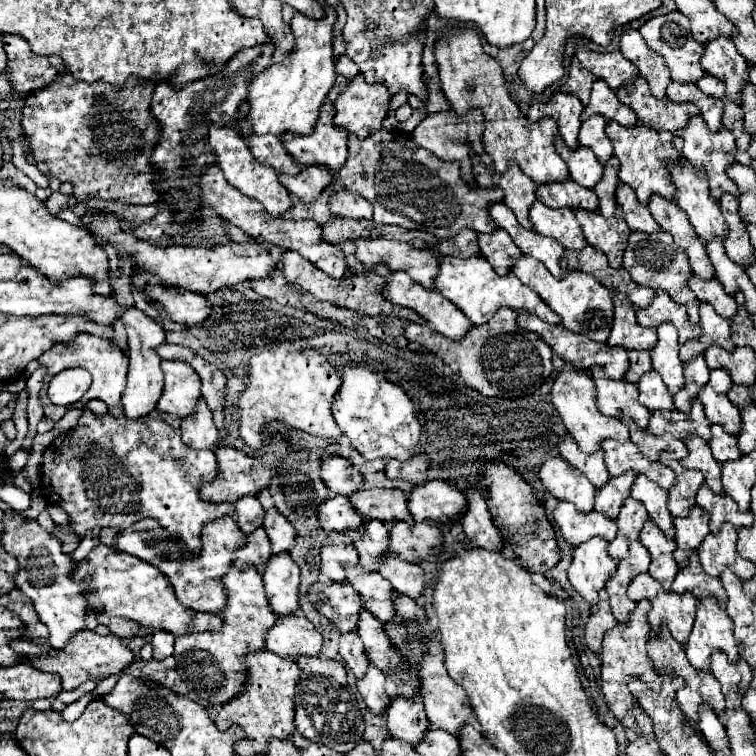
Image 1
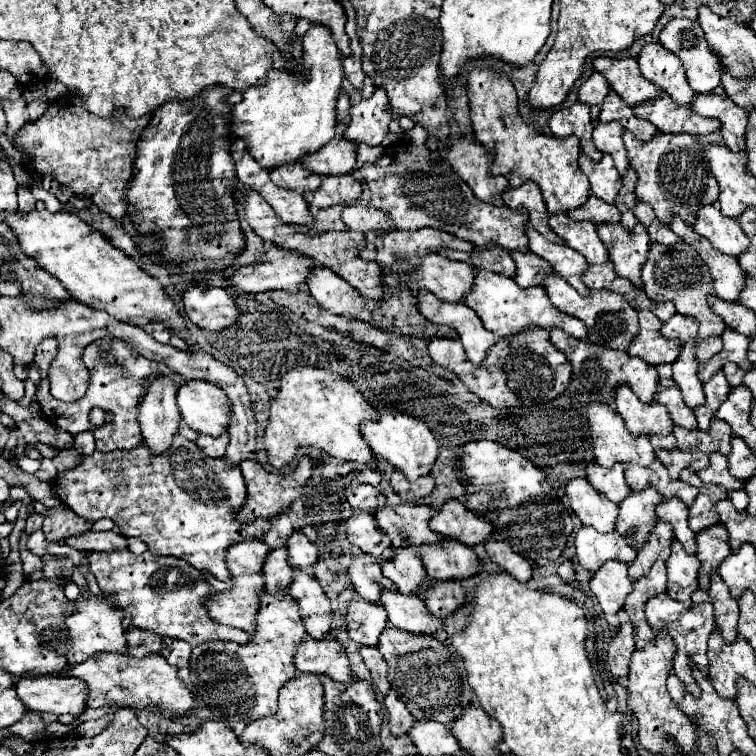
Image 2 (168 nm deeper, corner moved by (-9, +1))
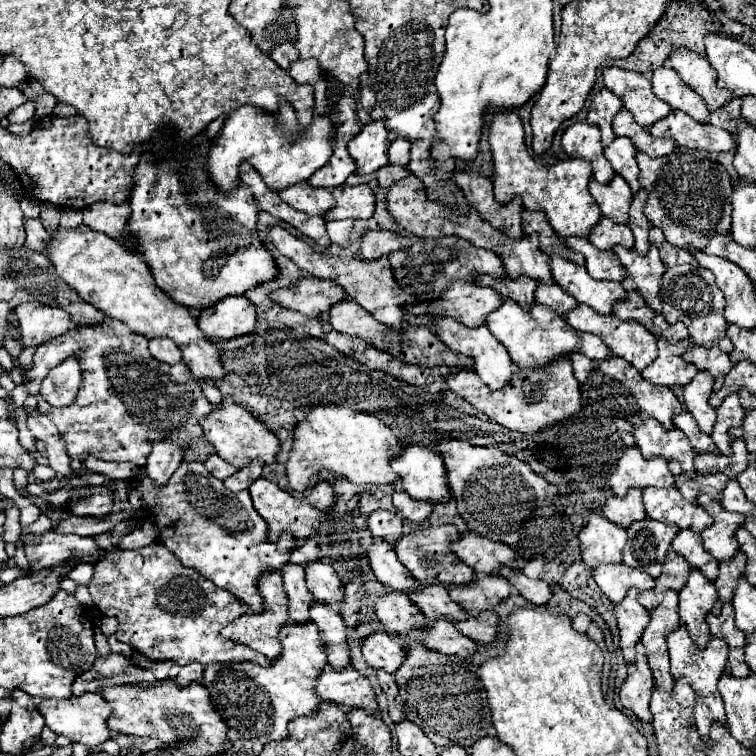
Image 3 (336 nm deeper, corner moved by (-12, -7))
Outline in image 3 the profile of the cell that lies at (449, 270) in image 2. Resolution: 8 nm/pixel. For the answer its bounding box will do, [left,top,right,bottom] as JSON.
[434,282,502,328]

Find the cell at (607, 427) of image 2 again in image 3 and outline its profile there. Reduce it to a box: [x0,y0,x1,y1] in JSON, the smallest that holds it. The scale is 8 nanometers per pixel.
[608,446,674,496]

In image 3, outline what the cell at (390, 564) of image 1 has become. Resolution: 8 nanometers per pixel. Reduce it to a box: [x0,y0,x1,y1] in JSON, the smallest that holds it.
[456,612,500,646]

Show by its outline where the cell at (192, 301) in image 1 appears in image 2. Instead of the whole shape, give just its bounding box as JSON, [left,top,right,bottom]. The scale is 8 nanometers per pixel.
[181,286,239,330]

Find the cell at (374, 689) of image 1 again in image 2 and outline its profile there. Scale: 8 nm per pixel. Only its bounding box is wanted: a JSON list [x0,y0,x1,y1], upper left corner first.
[383,688,413,736]

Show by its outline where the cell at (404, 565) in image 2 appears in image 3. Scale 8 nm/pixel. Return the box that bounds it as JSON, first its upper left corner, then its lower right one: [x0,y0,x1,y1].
[410,584,468,622]

